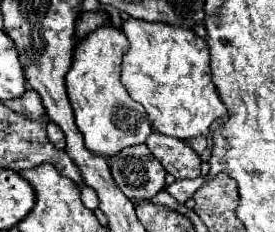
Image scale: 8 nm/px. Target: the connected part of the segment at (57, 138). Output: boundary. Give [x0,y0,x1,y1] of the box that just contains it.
[46,123,64,149]

